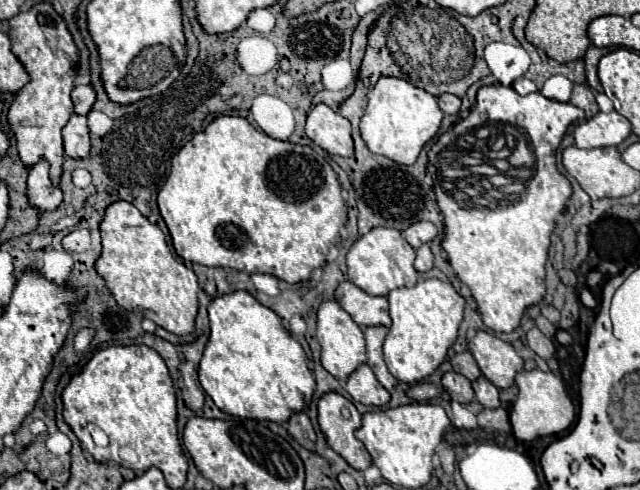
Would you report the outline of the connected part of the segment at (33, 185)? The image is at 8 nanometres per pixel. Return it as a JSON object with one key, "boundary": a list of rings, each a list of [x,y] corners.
{"boundary":[[[40,160],[34,168],[30,168],[28,182],[26,182],[26,194],[28,194],[30,206],[36,208],[38,212],[56,210],[60,206],[62,192],[60,192],[60,188],[52,186],[52,182],[48,178],[46,160]]]}

